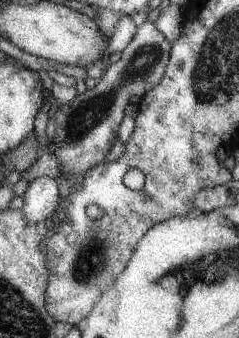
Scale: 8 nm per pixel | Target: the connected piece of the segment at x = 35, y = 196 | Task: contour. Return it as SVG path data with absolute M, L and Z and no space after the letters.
M59 172L59 177L58 177L58 178L56 178L56 177L54 178L54 177L50 177L50 176L48 176L48 175L44 175L44 176L41 176L41 177L39 177L39 178L36 178L36 179L35 179L34 181L32 181L32 182L29 182L29 187L27 188L27 190L26 190L24 196L23 196L23 197L24 197L24 200L25 200L25 205L21 208L21 209L23 210L23 213L25 214L26 220L27 220L29 223L37 223L37 222L43 221L44 219L47 219L47 218L54 212L54 210L56 210L56 208L59 206L61 198L60 198L60 193L58 193L58 179L59 179L60 177L63 177L63 176L60 176L60 172Z

